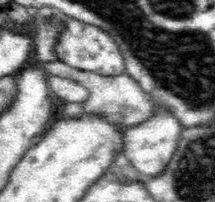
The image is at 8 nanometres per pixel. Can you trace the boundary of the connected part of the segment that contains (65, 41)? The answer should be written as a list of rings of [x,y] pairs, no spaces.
[[[74,18],[65,19],[65,30],[59,37],[56,53],[62,62],[74,69],[103,76],[119,76],[125,71],[125,59],[112,36],[96,26],[83,24]]]

